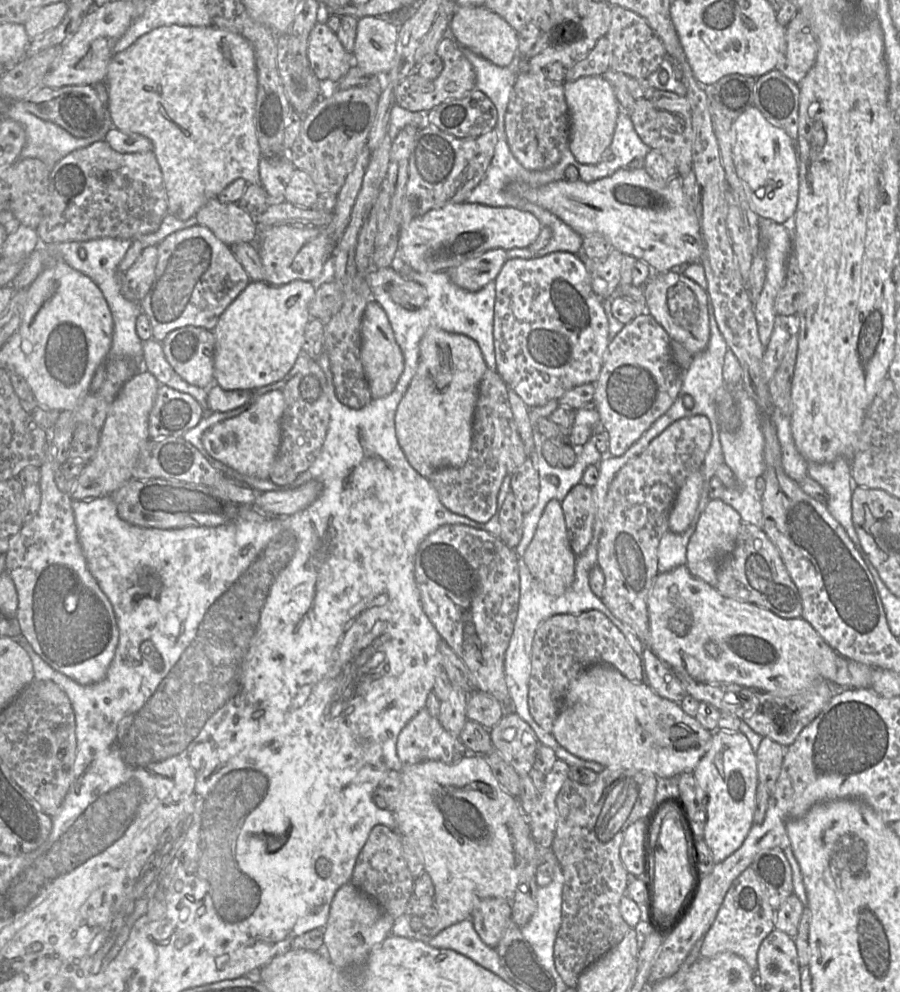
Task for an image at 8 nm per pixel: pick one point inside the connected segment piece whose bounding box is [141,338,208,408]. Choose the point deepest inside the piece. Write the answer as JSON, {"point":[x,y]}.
{"point":[153,360]}

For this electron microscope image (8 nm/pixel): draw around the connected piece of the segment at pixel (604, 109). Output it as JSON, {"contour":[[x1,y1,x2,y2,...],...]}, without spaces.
{"contour":[[603,75,581,77,563,82,569,111,568,147,576,160,582,164,597,164,609,148,620,112,614,87]]}

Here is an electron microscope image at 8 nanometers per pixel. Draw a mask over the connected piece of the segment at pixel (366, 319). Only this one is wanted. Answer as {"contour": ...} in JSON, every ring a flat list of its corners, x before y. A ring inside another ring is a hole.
{"contour":[[371,300,364,311,361,324,361,360,372,399,389,395,395,388,404,369,403,353,383,308]]}

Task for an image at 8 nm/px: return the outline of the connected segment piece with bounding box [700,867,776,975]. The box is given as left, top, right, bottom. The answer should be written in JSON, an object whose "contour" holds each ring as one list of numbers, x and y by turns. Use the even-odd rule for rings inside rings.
{"contour":[[746,868,727,891,716,917,702,938,702,958,712,958,724,952,741,957,756,975,757,955,762,941,775,929,775,910,769,905,767,894,755,871]]}

